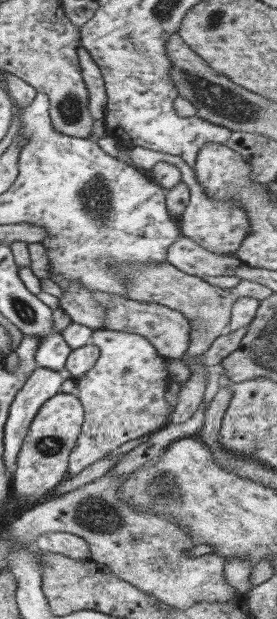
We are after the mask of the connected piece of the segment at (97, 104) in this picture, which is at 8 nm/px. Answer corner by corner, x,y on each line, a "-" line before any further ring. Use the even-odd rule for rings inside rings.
81,46
75,50
80,68
79,75
83,82
85,82
85,88
87,88
87,109
94,119
102,117
106,104
106,93
102,75
87,50

